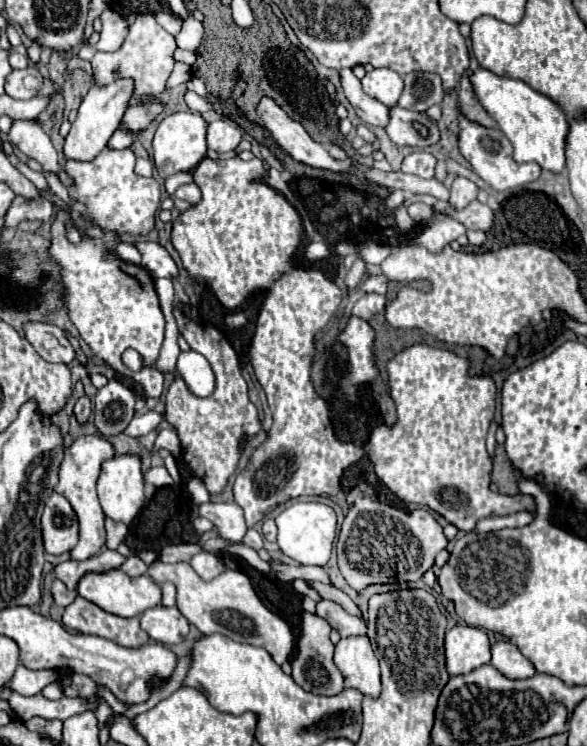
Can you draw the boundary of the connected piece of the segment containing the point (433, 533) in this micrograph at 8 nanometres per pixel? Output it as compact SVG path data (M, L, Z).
M360 481L348 493L348 503L352 507L344 517L336 551L340 573L356 591L374 583L404 585L406 581L416 581L434 565L434 557L448 545L442 527L428 509L402 511L380 503L372 485L366 481Z

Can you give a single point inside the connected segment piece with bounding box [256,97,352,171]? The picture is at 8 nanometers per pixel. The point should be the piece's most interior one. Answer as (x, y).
(289, 134)

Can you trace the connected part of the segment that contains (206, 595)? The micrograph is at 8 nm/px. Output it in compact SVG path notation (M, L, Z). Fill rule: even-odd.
M154 561L150 565L148 573L156 583L170 581L176 585L176 591L178 591L176 607L200 633L204 633L204 635L222 633L238 643L260 645L272 655L272 659L278 665L286 663L290 659L290 655L294 653L296 637L294 637L290 625L264 607L264 603L254 593L250 579L242 571L226 571L212 581L202 581L196 575L196 571L190 567L190 563L168 565L162 561Z

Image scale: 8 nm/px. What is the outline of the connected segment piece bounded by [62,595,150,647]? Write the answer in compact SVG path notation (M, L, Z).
M80 595L64 609L62 623L78 633L106 637L124 647L140 647L150 639L146 631L140 629L138 617L124 619L118 615L106 613L104 609L100 609L98 605L94 605L92 601Z

